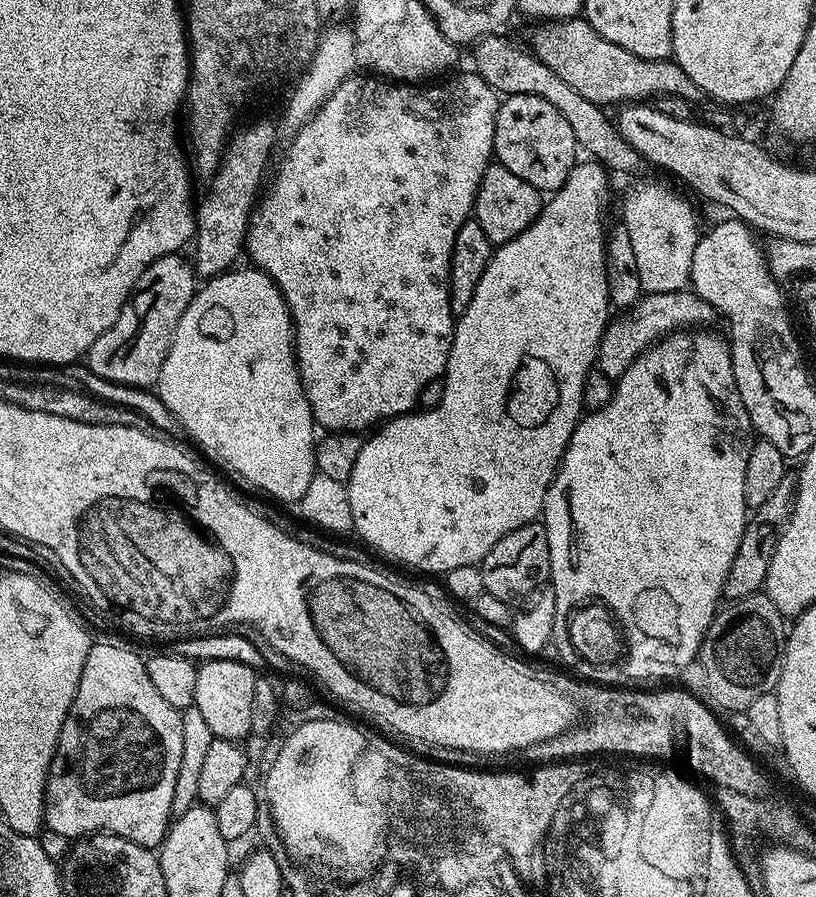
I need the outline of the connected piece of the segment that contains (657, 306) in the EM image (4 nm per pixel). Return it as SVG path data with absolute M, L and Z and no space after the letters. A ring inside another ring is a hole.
M685 290L682 292L650 292L641 295L640 301L638 301L633 308L621 311L609 319L606 330L602 334L600 349L596 355L598 370L602 374L609 376L609 378L615 382L620 379L622 374L626 374L628 367L630 367L645 350L652 347L653 344L658 343L658 341L663 340L664 337L681 330L704 330L712 326L715 320L718 320L716 307L702 299L697 292Z

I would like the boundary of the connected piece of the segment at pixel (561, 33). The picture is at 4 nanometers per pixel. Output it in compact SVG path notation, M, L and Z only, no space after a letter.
M583 18L550 20L539 27L532 36L530 51L543 64L550 66L562 82L574 86L574 90L590 102L601 106L628 106L633 102L652 102L666 95L677 95L689 102L701 99L700 88L690 82L690 74L686 74L675 59L638 58L638 54L630 54L630 50L622 50L622 46L614 46L614 42L602 38L602 34Z

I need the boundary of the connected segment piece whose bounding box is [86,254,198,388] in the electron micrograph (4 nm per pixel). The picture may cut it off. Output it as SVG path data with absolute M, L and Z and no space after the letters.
M173 254L158 258L145 270L142 278L138 278L114 326L110 326L110 330L106 330L106 334L102 334L88 351L86 363L94 375L112 384L129 384L132 388L155 385L162 362L170 350L174 330L198 287L195 267L182 257Z

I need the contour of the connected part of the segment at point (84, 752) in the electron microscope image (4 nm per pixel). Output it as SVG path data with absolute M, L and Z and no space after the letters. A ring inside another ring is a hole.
M93 643L86 658L86 666L82 666L82 678L78 682L76 697L60 731L56 753L44 787L44 822L47 831L57 832L69 838L85 838L93 833L112 833L151 849L163 844L164 836L168 833L170 821L173 819L174 782L178 782L179 762L182 761L181 713L181 709L170 706L170 702L165 702L158 694L154 682L150 682L148 665L143 655L140 657L138 653L131 652L120 644Z

